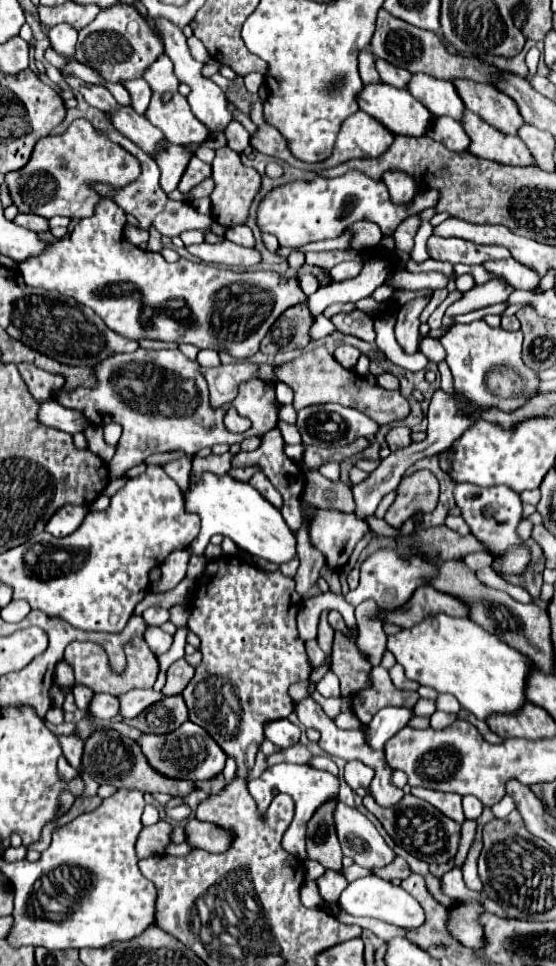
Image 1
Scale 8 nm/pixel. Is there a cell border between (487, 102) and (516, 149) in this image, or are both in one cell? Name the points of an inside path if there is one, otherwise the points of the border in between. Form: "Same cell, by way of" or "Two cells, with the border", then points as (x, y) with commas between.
Two cells, with the border (465, 109), (478, 114), (480, 118), (483, 118), (488, 124), (500, 130), (501, 133), (517, 135)

